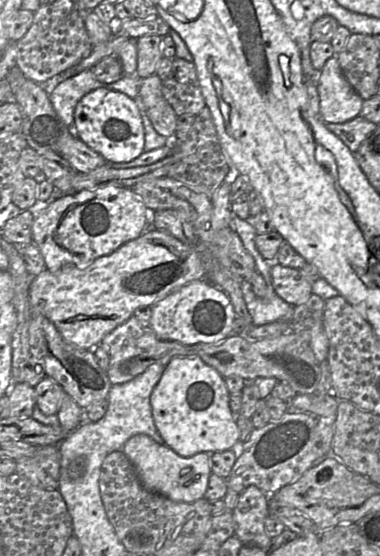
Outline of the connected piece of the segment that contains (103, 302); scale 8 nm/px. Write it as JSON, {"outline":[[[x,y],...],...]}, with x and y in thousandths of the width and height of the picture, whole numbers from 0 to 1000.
{"outline":[[[397,410],[361,430],[324,439],[289,459],[255,464],[224,478],[176,477],[145,489],[118,484],[87,498],[76,527],[82,570],[87,563],[116,567],[176,617],[211,628],[245,629],[282,601],[339,576],[358,556],[400,550],[445,527],[513,504],[547,504],[574,516],[603,536],[618,572],[632,572],[647,586],[663,586],[663,572],[632,520],[637,502],[626,495],[568,475],[568,487],[547,496],[542,475],[511,446],[439,417]]]}

